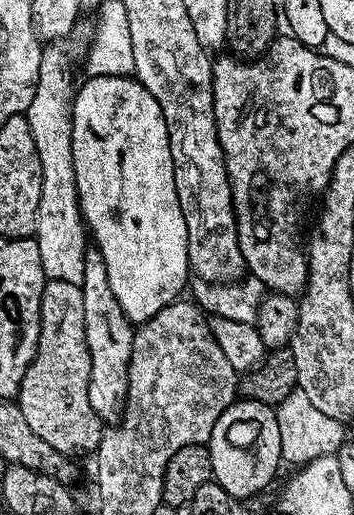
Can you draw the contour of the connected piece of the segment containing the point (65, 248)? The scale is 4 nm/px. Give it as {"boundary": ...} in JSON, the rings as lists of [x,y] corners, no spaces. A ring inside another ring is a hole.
{"boundary":[[[49,44],[41,51],[39,84],[27,111],[31,137],[35,139],[35,148],[39,152],[39,164],[43,164],[43,192],[39,196],[35,237],[46,279],[67,280],[67,284],[81,287],[87,227],[85,219],[81,217],[81,208],[77,205],[77,185],[71,152],[75,82],[73,86],[73,62],[69,59],[68,52],[57,46],[60,45]]]}

